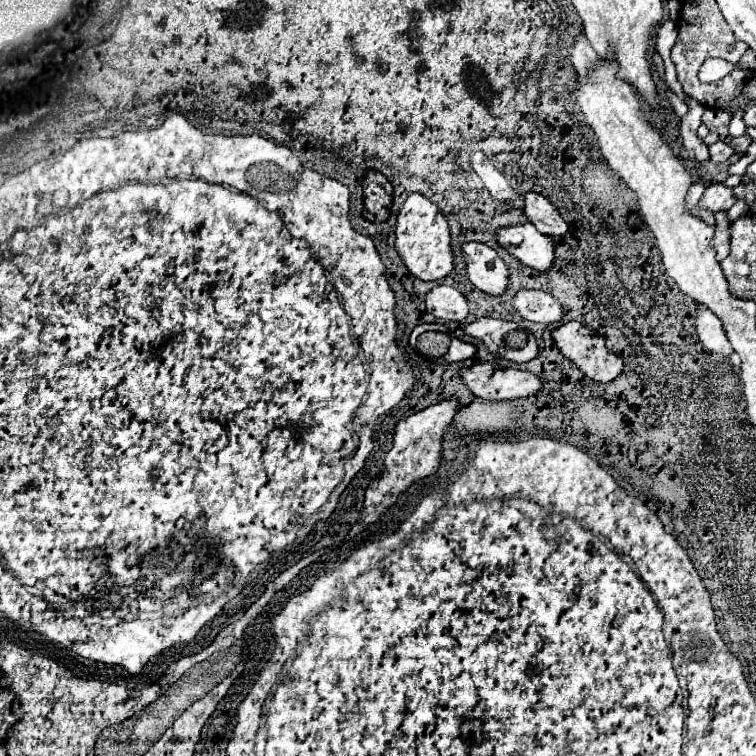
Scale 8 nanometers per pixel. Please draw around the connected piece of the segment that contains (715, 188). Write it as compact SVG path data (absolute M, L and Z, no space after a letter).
M711 184L711 186L705 188L699 204L703 208L709 208L709 210L717 212L717 210L729 210L735 204L735 200L737 198L733 194L733 188L725 186L725 184Z

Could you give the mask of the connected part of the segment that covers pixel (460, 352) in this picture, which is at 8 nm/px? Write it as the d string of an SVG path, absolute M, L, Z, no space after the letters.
M451 338L451 346L447 350L447 354L441 358L441 362L459 362L459 360L467 360L473 358L477 352L477 348L469 342L463 342L461 338Z

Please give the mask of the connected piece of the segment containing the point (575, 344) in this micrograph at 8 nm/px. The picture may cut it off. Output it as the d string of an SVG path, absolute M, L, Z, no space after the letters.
M581 322L561 324L553 330L553 342L591 380L609 382L623 372L623 358L605 346L605 336Z

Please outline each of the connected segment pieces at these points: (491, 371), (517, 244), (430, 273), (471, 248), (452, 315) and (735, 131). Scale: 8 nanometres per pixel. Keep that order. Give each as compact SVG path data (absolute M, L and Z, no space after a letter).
M475 364L461 372L463 382L477 398L517 400L543 390L543 380L527 370L493 368L493 364Z
M531 222L523 226L499 228L499 244L511 252L521 264L539 272L549 270L555 260L555 240L547 234L539 234Z
M411 194L405 200L397 216L395 234L397 234L397 252L413 276L421 280L439 280L445 278L455 268L449 222L443 216L443 212L437 210L437 206L423 194Z
M483 242L463 244L467 276L473 286L491 296L505 294L509 288L509 270L499 254Z
M443 284L435 286L431 292L427 292L425 308L435 318L453 320L453 322L463 322L469 314L467 298L459 290L451 288L451 286L443 286Z
M743 110L737 111L730 122L729 133L732 136L741 136L745 134L746 124L743 122Z

